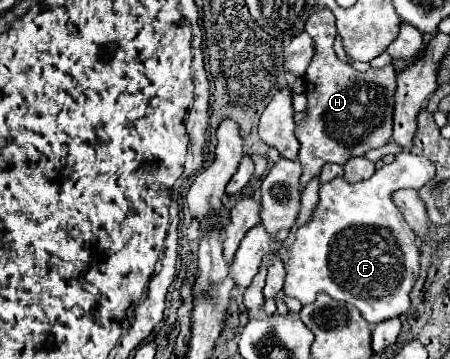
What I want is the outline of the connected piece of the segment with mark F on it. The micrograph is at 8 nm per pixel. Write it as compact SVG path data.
M402 151L396 155L396 161L380 167L370 179L360 183L348 183L338 177L320 185L320 201L310 221L296 229L296 241L290 253L290 263L286 265L286 281L284 293L296 297L298 301L314 303L318 293L328 293L336 301L352 303L362 317L376 325L380 321L400 317L410 307L410 289L418 279L418 243L414 231L402 219L402 213L392 203L392 193L398 189L420 189L434 177L434 165L410 151Z

